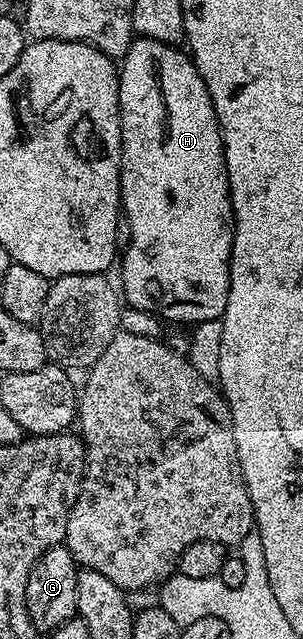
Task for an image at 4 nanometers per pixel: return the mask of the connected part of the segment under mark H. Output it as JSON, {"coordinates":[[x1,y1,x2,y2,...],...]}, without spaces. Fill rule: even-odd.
{"coordinates":[[135,37,131,40,131,45,127,49,126,55,122,56,121,66,118,68,119,73,119,124,121,125,121,141,123,142,123,156,119,162,119,197,121,200,121,211,125,218,129,221,129,229,131,230,131,244,122,252,121,263,123,259,123,287,121,286,121,295,125,300,128,308,135,308,144,313,150,313,158,316,163,321,172,319,175,323,189,323,188,325,196,325,201,322,207,322,210,319,223,318,223,310,227,304,229,297,229,285,231,284,231,246,235,240,235,212,231,209,231,190,229,189,229,177,227,176,227,166,225,165,225,153,223,152,223,132,219,129,219,118,215,112,213,101,207,92,205,81,200,77,198,69,195,68,194,62,186,50,178,51,178,46,170,43,162,43,156,39,144,39]]}

